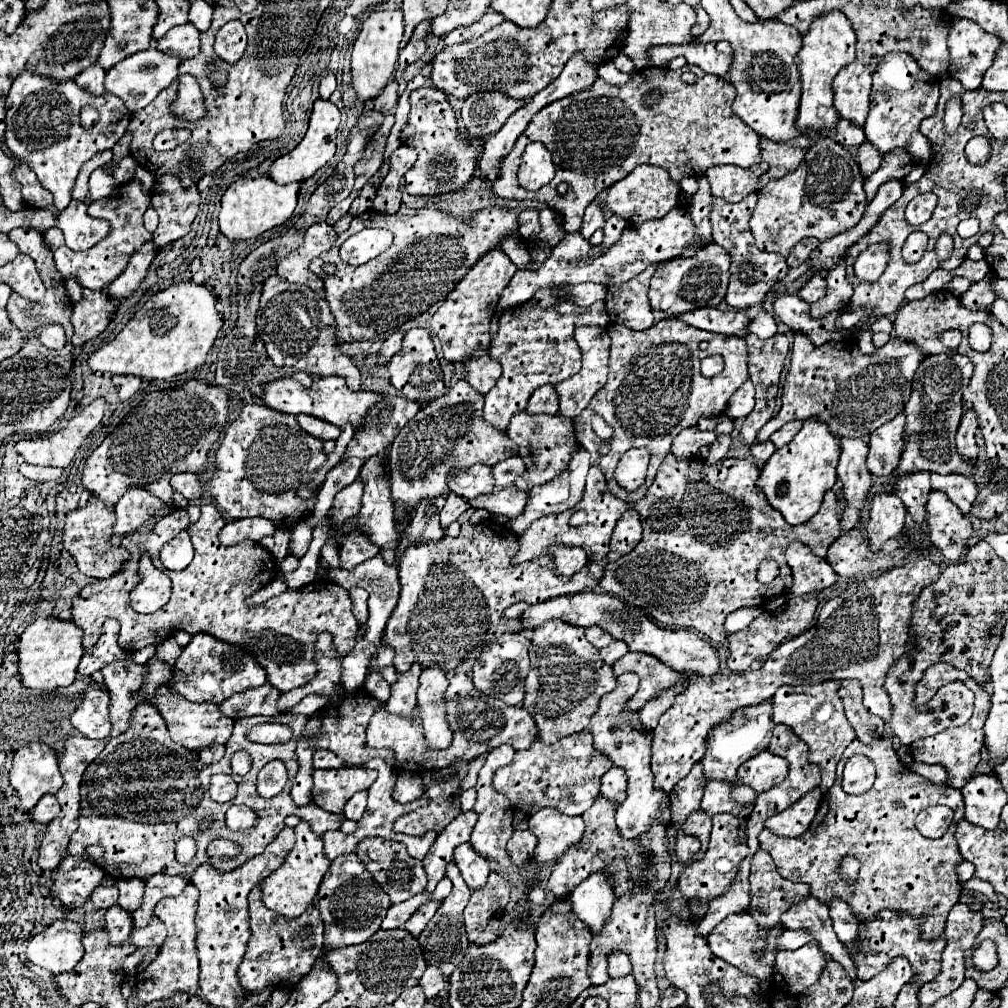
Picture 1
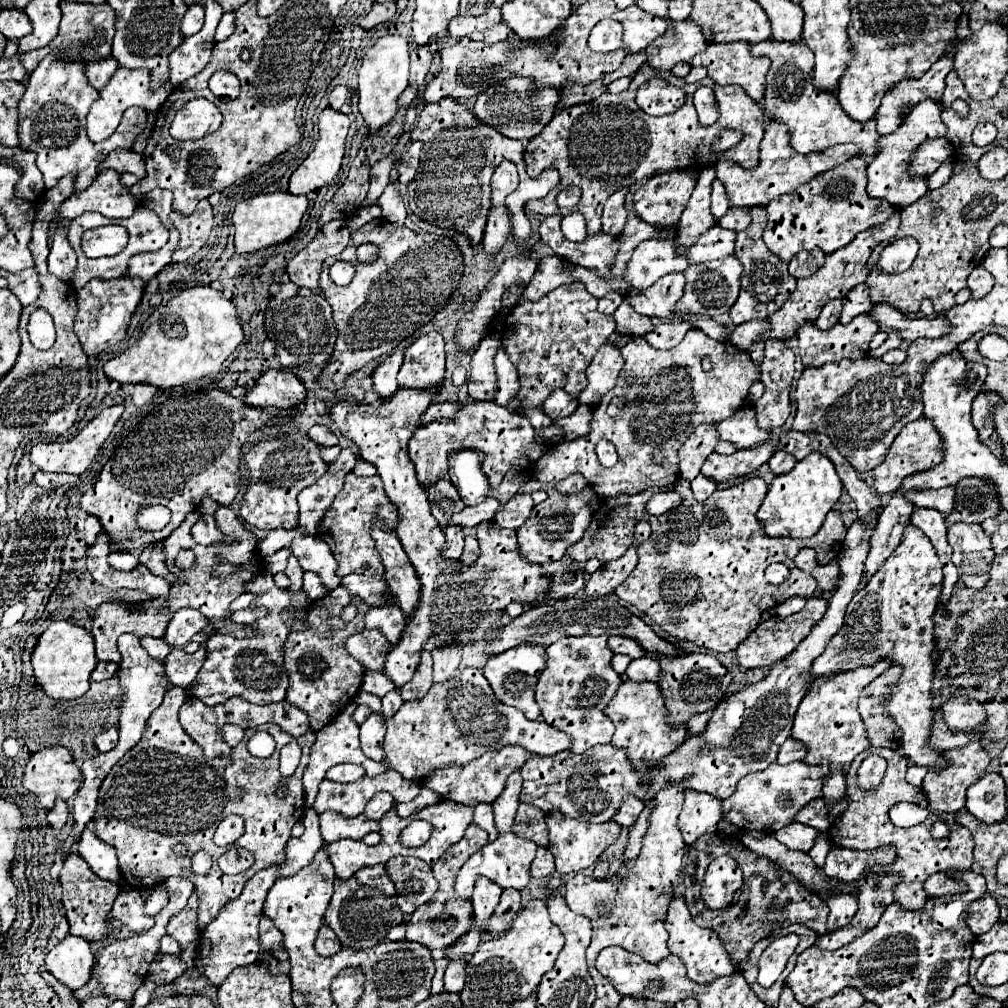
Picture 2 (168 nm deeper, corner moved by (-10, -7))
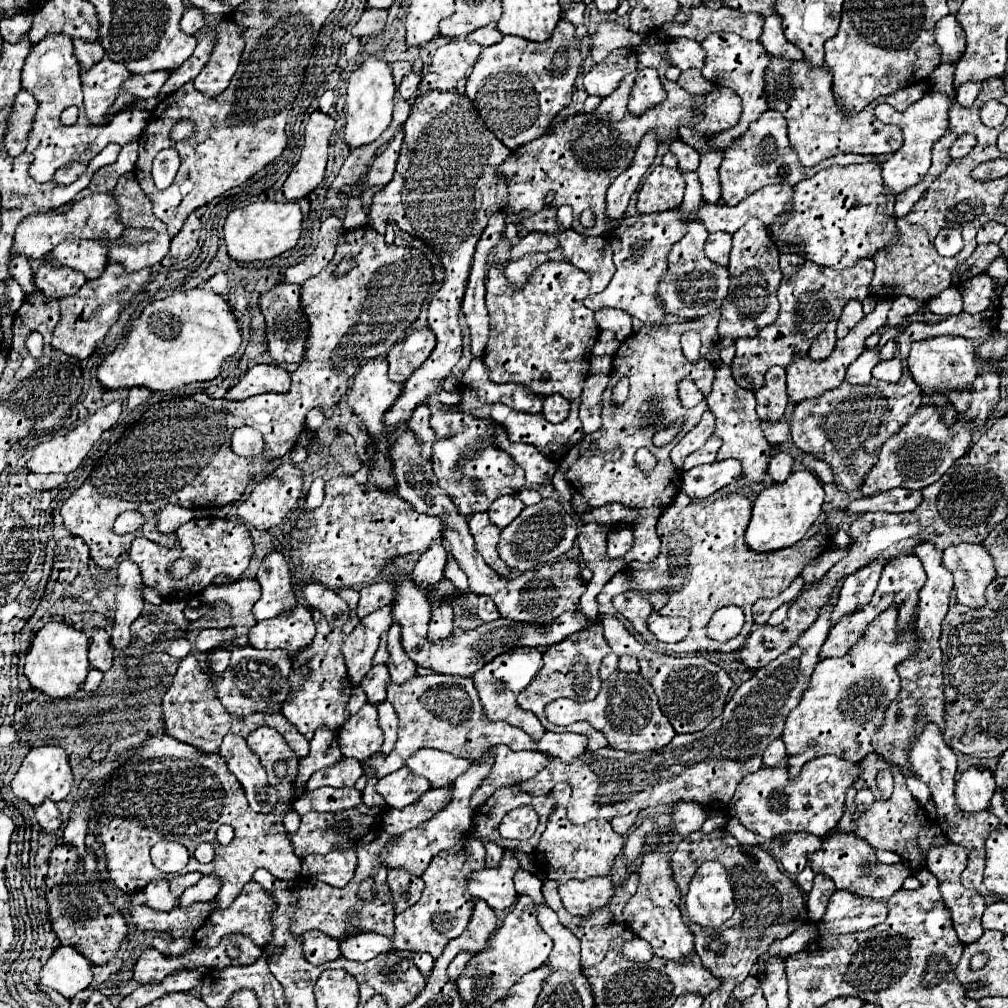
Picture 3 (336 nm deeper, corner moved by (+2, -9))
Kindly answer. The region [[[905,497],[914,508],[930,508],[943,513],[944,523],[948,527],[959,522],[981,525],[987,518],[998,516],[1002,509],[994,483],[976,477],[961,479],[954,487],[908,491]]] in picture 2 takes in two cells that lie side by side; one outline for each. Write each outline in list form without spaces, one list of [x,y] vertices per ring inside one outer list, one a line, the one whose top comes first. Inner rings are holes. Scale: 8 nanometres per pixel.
[[[966,477],[954,488],[954,511],[944,515],[946,526],[959,522],[981,525],[987,518],[995,518],[1001,513],[999,494],[989,480]]]
[[[946,487],[923,491],[908,491],[905,497],[914,508],[935,509],[946,515],[954,511],[954,494],[956,494],[956,488]]]

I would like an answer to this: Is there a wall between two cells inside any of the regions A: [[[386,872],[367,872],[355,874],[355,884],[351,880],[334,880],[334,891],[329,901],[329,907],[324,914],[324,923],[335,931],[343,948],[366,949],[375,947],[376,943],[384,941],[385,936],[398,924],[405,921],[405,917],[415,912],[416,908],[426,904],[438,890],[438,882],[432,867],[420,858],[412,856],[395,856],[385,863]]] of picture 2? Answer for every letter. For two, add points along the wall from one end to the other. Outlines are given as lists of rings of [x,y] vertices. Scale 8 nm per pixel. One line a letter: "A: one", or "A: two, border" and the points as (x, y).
A: two, border (386, 870), (388, 877), (394, 885), (396, 904), (405, 916)

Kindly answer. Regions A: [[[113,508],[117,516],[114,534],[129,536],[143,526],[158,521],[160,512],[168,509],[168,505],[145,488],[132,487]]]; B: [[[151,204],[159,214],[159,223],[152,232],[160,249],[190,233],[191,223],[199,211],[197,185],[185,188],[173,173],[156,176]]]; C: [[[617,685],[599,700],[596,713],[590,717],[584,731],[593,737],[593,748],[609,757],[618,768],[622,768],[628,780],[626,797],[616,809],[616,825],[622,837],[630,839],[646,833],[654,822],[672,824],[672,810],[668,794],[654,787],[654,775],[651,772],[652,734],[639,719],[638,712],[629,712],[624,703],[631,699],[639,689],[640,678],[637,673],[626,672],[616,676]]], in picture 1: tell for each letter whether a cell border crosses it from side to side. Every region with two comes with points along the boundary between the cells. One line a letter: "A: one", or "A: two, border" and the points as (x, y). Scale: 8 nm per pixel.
A: one
B: one
C: one

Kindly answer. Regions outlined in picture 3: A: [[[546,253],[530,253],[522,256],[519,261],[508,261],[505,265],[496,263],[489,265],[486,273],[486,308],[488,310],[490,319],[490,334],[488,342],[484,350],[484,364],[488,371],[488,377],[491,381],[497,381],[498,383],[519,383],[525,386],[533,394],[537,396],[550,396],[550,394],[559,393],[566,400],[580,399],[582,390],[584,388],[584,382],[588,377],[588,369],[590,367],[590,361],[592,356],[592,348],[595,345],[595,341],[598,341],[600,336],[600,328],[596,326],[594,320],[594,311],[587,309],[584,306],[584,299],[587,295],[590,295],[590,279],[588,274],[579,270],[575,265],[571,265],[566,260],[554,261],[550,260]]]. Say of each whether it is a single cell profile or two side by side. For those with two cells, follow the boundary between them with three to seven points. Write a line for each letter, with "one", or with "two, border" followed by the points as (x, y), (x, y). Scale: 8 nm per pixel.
A: two, border (549, 260), (541, 263), (518, 288), (512, 287), (503, 277), (505, 265)

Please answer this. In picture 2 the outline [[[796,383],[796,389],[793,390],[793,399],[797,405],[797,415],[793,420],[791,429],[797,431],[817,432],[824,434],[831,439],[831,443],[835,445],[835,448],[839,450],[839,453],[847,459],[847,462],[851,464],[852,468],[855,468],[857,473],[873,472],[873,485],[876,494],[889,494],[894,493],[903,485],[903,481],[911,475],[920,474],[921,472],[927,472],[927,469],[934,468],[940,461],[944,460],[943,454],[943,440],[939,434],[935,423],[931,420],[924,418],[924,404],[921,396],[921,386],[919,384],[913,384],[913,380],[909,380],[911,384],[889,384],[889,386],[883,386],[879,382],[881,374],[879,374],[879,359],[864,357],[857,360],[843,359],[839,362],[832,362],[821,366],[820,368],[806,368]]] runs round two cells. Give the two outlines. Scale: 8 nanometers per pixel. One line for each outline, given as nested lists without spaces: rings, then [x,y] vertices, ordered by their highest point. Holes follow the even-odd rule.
[[[870,357],[857,360],[843,359],[820,368],[806,368],[800,377],[792,394],[797,405],[797,415],[791,429],[826,435],[857,473],[872,471],[878,464],[882,464],[901,429],[914,420],[924,417],[921,386],[913,384],[913,380],[909,380],[911,384],[883,386],[879,382],[881,378],[879,359]]]
[[[922,417],[905,425],[891,444],[885,461],[873,468],[873,485],[876,494],[894,493],[903,485],[903,481],[911,475],[927,472],[944,460],[943,440],[935,423]]]

